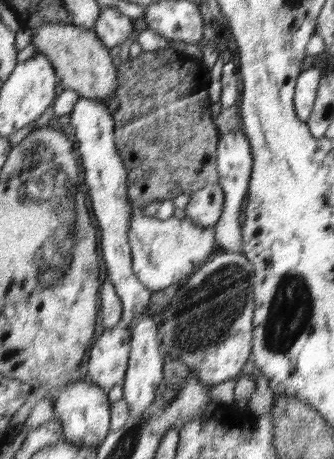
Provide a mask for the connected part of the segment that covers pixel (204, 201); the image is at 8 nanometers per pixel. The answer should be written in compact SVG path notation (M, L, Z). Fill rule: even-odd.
M220 184L206 186L191 196L185 208L186 220L202 228L215 227L222 216L223 203L224 192Z

